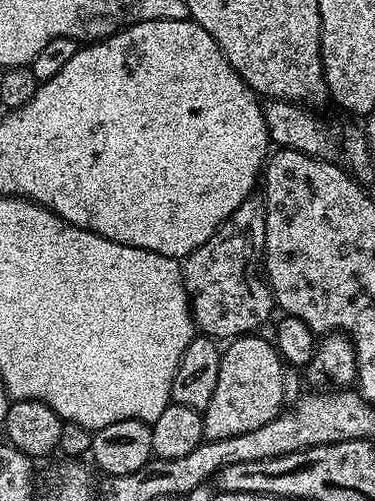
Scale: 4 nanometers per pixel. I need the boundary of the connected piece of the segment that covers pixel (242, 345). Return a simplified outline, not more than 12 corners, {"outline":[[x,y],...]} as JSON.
{"outline":[[257,332],[222,349],[206,439],[282,409],[286,367]]}

